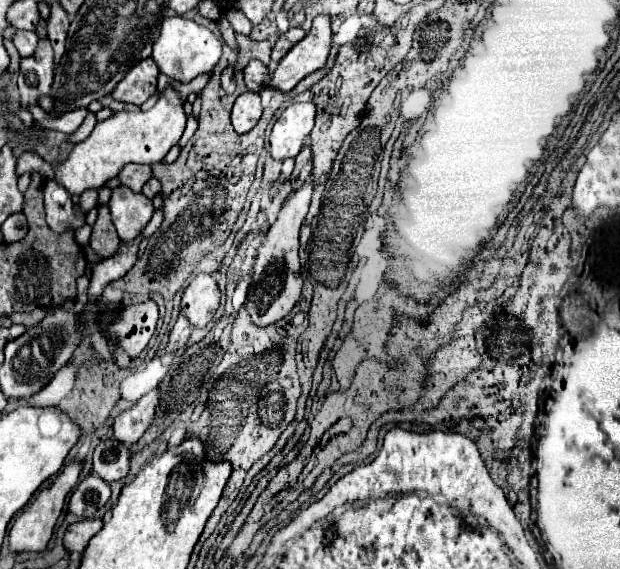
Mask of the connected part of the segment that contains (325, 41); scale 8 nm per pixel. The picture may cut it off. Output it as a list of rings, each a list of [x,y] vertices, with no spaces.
[[[318,16],[312,24],[312,30],[278,62],[276,70],[270,72],[266,88],[276,88],[290,92],[304,76],[314,70],[324,68],[332,44],[330,18]]]

